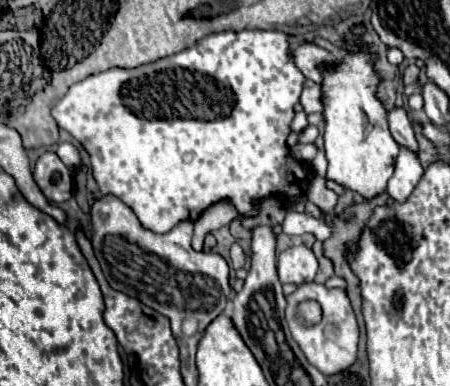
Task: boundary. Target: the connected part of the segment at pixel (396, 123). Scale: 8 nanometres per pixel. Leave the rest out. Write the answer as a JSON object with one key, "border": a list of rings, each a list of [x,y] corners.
{"border":[[[393,108],[387,112],[387,122],[389,122],[389,130],[393,140],[401,146],[407,148],[411,152],[419,152],[419,144],[415,140],[415,130],[413,130],[413,122],[407,114],[405,108]]]}

